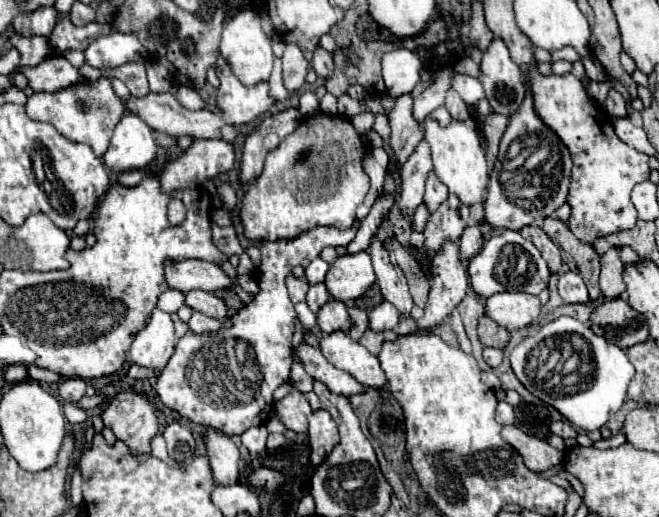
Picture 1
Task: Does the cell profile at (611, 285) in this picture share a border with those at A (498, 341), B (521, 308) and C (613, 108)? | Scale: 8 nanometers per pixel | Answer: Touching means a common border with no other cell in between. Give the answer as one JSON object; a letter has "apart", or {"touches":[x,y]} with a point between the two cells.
{"A":"apart","B":"apart","C":"apart"}

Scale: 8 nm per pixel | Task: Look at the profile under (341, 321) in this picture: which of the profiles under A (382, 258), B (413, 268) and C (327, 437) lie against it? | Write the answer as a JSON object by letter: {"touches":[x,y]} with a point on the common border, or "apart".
{"A":"apart","B":"apart","C":"apart"}

